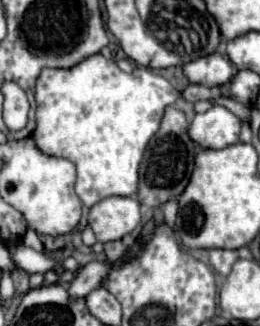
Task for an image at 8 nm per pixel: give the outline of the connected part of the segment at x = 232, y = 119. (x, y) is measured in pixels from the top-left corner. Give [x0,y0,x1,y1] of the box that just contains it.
[188,105,240,149]

